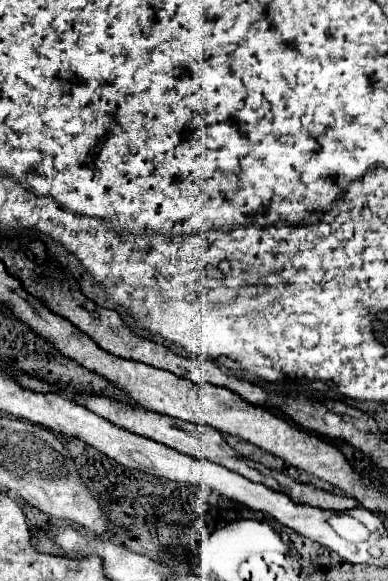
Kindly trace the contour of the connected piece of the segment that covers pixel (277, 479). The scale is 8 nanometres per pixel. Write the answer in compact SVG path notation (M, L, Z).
M76 396L74 398L78 404L90 408L92 412L96 412L98 416L110 420L112 424L116 426L122 426L130 432L136 432L140 436L146 436L146 438L152 438L152 440L158 440L182 454L188 454L188 456L194 456L194 458L200 458L200 460L208 460L208 462L216 462L220 466L226 466L228 470L232 472L238 472L250 480L256 480L256 482L262 482L266 484L268 488L272 490L278 490L278 492L284 492L288 496L292 496L294 500L302 502L302 504L310 504L310 506L318 506L318 508L326 508L326 510L348 510L348 508L356 508L358 502L354 498L346 498L346 496L334 496L334 494L328 494L320 488L314 488L314 486L306 486L306 484L298 484L294 482L292 478L288 478L286 474L282 472L274 472L258 462L252 462L244 456L240 456L236 450L232 450L226 440L222 438L222 434L210 426L196 426L196 424L190 424L190 422L184 422L184 420L178 420L178 418L170 418L170 416L162 416L162 414L156 414L156 412L148 412L144 408L132 408L130 404L126 402L114 402L110 398L102 398L102 396Z

